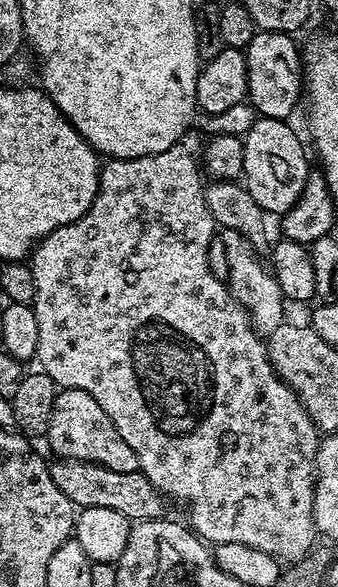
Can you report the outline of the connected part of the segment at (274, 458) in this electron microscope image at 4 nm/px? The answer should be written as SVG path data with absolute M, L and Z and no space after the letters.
M178 144L171 148L167 148L167 152L148 154L147 156L139 156L138 158L115 158L106 161L101 167L101 179L97 185L97 195L89 211L79 220L75 220L63 228L55 228L55 232L51 232L34 246L31 255L31 265L33 267L33 275L35 276L35 300L33 301L32 307L35 312L35 320L39 320L39 348L37 349L35 362L36 365L41 365L38 367L40 367L47 376L51 376L51 380L56 386L66 390L82 390L83 392L87 392L87 396L91 396L95 400L95 404L99 404L99 408L103 408L103 412L107 412L107 416L115 424L115 432L119 432L119 436L123 436L123 440L127 440L131 452L135 452L135 456L137 457L137 469L147 476L147 480L151 480L151 484L155 484L157 490L161 491L166 499L173 501L174 498L177 502L185 502L185 510L189 513L189 518L187 517L188 525L198 538L204 540L206 543L216 544L217 546L222 546L223 544L247 544L251 548L259 548L259 552L267 552L273 558L284 560L286 563L292 564L296 562L298 558L305 557L310 550L314 549L316 542L313 541L319 538L316 520L313 519L313 497L315 496L317 480L316 452L319 443L319 427L317 423L313 421L313 415L309 414L306 410L305 403L302 402L301 397L295 393L276 372L274 372L273 365L269 359L269 348L266 339L254 330L252 322L249 321L249 313L247 313L245 309L238 304L237 299L229 293L228 285L217 277L214 267L211 265L211 254L209 258L209 249L212 248L213 242L215 246L215 223L211 212L208 211L207 200L204 199L205 186L203 185L203 181L201 182L203 174L199 169L198 159L196 162L183 147L184 145Z

